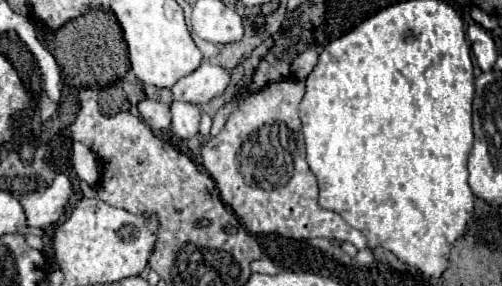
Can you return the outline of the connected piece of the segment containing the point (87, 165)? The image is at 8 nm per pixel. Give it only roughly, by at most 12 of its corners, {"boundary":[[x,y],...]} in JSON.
{"boundary":[[80,142],[72,144],[76,174],[94,186],[100,180],[100,158]]}

